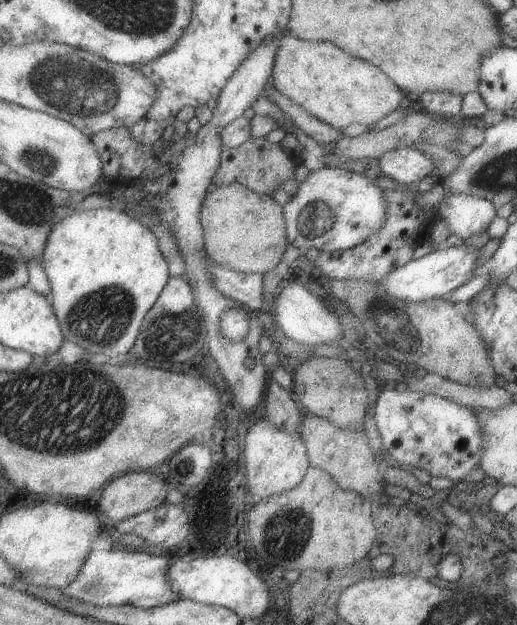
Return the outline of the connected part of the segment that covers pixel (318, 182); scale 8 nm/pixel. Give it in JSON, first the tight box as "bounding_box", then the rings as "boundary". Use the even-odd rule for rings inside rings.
{"bounding_box":[284,166,389,253],"boundary":[[[325,166],[319,171],[310,171],[299,183],[299,191],[293,201],[284,206],[284,214],[288,238],[294,247],[312,253],[346,252],[377,233],[385,225],[389,209],[385,190],[374,179]]]}

